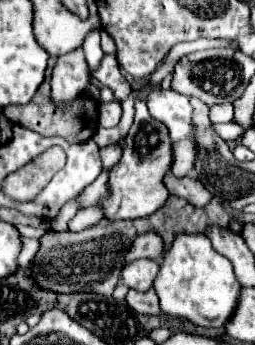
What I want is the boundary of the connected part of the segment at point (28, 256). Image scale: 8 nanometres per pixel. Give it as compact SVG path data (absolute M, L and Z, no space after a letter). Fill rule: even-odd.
M22 237L22 253L20 253L20 257L18 257L18 263L20 263L20 267L24 267L24 269L28 269L30 265L32 265L32 261L34 261L34 255L38 253L38 239L26 239L26 237Z

